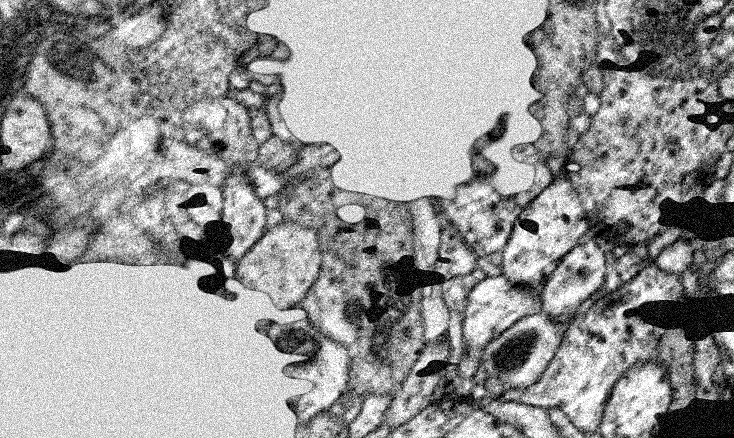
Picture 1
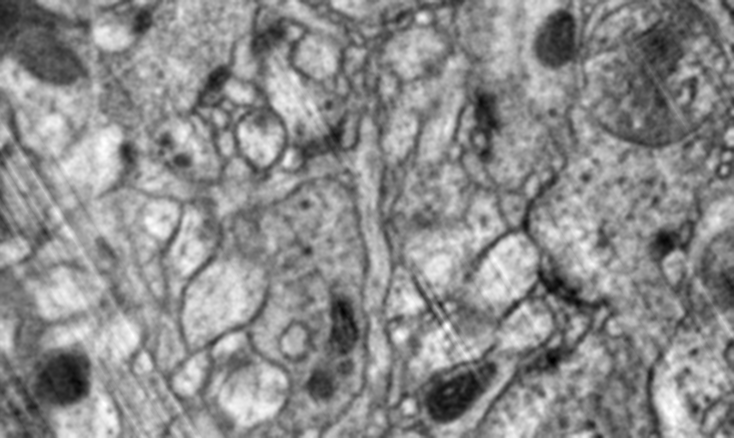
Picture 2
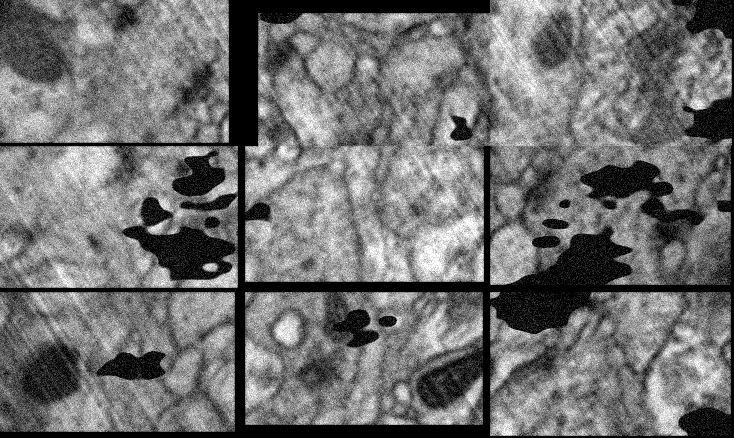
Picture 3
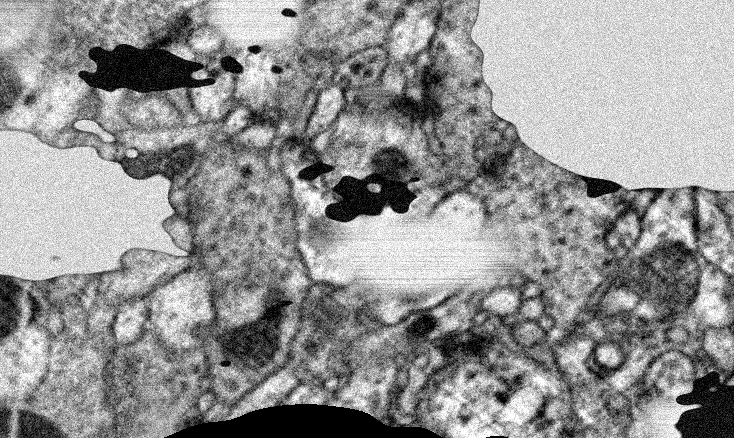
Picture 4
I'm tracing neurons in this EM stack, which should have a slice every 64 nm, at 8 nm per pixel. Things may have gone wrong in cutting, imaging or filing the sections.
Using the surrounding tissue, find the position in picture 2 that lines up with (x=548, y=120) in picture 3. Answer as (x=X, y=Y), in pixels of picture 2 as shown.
(x=551, y=121)

